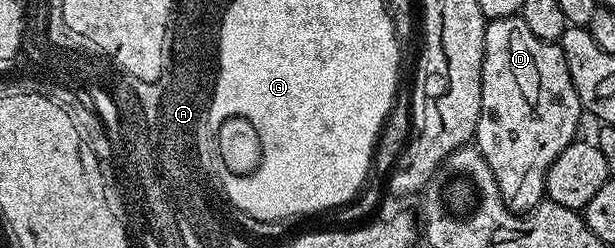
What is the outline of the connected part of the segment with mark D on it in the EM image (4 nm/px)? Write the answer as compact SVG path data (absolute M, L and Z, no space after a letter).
M496 17L487 21L483 40L483 82L481 83L481 115L473 138L483 158L491 165L505 207L512 213L536 209L547 191L547 166L555 161L565 147L576 140L575 128L585 110L573 87L562 44L542 41L525 27L523 18Z

